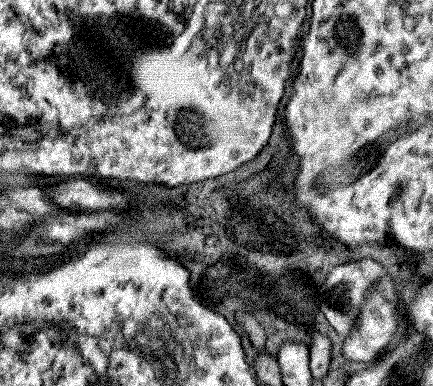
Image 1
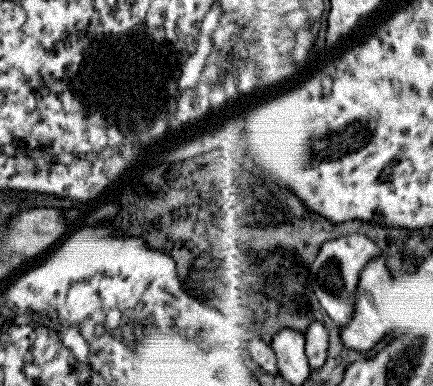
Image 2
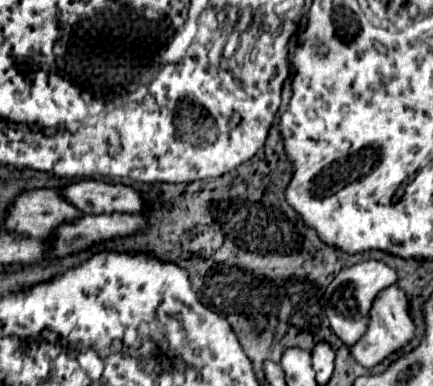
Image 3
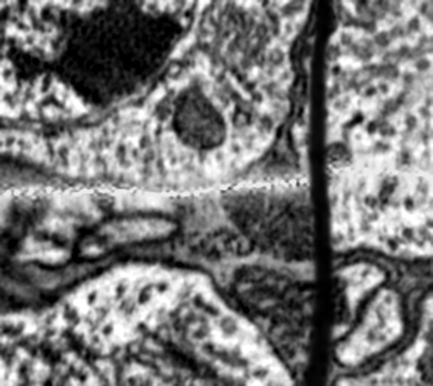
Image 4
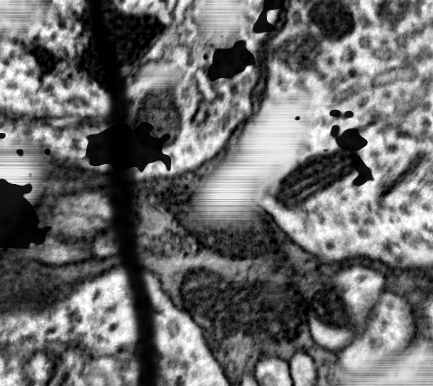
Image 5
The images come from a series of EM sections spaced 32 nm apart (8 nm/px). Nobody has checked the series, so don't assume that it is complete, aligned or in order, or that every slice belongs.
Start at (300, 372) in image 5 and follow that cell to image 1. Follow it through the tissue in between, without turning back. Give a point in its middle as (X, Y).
(320, 346)

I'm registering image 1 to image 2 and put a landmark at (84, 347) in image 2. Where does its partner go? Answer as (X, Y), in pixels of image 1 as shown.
(101, 362)

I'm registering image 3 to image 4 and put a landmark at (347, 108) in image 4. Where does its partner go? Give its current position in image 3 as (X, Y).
(378, 110)

